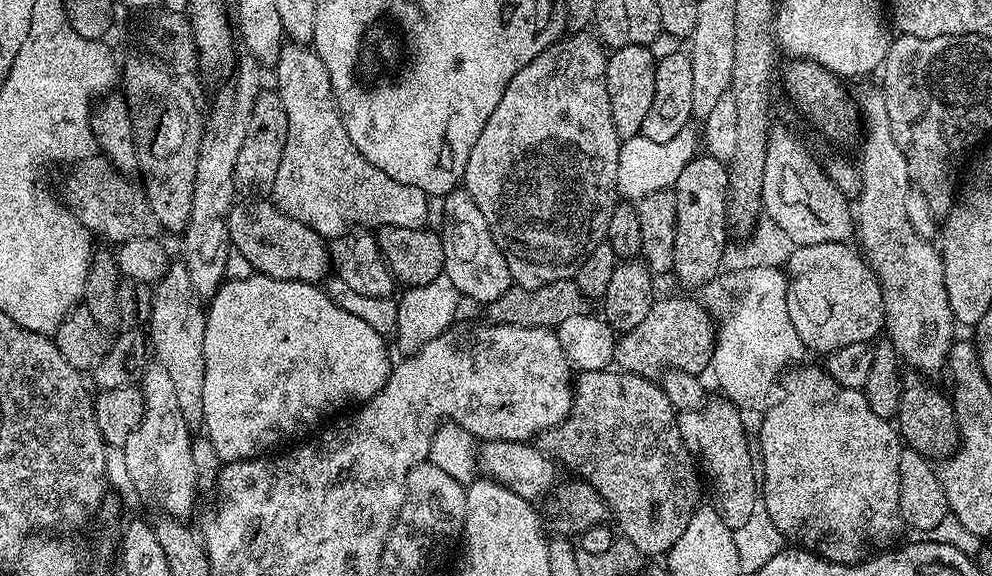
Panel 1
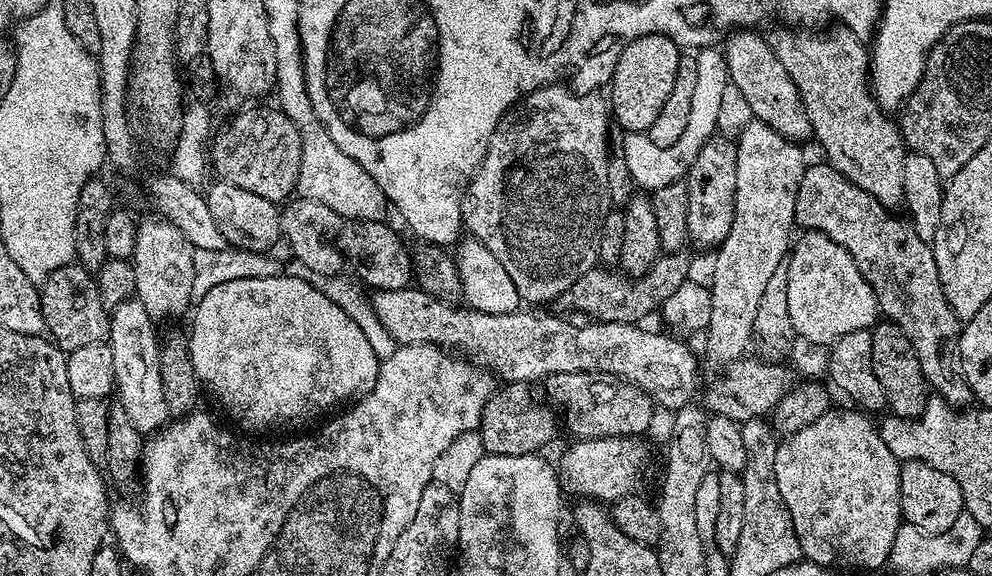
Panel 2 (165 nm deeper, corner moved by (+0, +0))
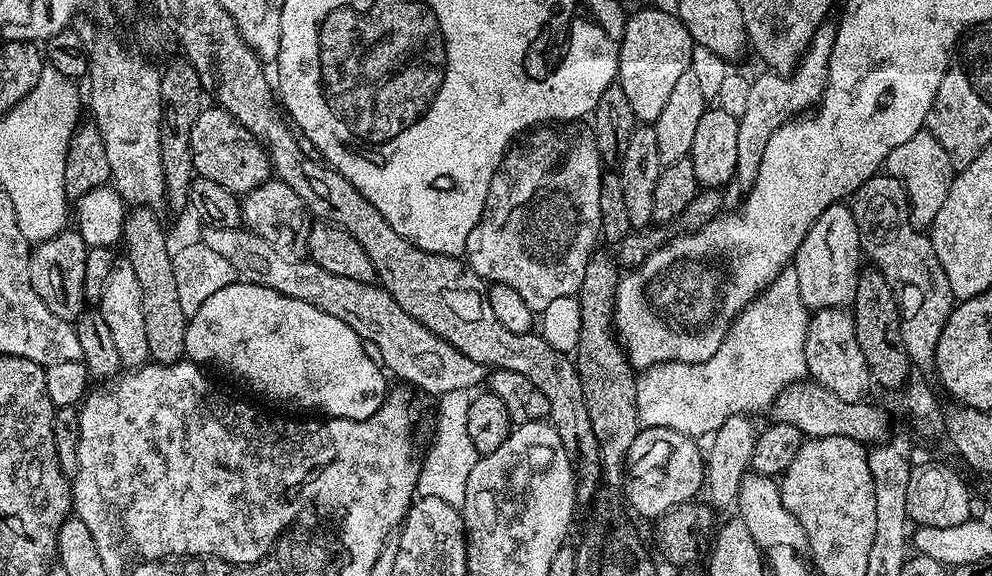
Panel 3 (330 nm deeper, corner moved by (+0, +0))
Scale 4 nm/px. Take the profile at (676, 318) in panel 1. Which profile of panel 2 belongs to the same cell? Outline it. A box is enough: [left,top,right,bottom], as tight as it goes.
[543,372,652,440]

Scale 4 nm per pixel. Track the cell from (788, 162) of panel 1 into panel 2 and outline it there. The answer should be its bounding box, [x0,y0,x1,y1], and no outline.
[796,162,974,406]

